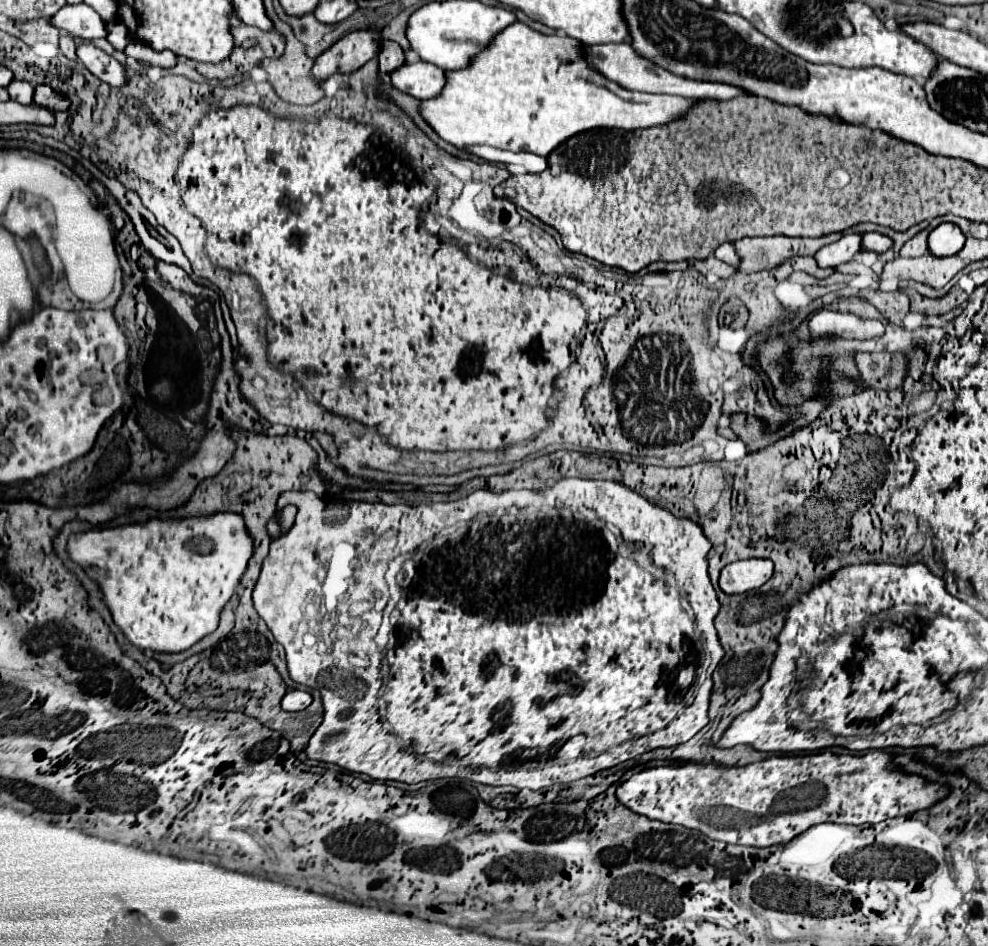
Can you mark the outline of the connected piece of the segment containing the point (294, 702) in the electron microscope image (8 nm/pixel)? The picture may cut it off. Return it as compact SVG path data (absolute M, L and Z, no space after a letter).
M290 690L284 698L282 698L282 708L288 712L298 712L304 710L312 704L312 696L308 692L302 690Z

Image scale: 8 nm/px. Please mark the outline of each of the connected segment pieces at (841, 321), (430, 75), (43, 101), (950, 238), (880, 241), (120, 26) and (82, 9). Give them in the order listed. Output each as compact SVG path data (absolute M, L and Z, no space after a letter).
M820 310L810 318L812 338L822 338L826 334L838 334L840 338L874 338L882 336L884 326L878 320L860 320L854 314Z
M406 62L390 72L392 86L418 100L432 98L444 86L444 70L426 62Z
M36 86L34 102L36 102L38 106L46 106L46 108L52 110L52 112L68 110L68 106L70 106L70 100L68 100L64 94L52 90L50 86Z
M940 224L938 228L934 228L928 236L928 250L930 254L934 254L936 258L946 258L946 256L954 256L956 252L962 250L966 236L962 234L962 230L956 224Z
M870 232L870 234L864 234L862 236L862 244L860 244L862 252L874 252L874 254L882 254L886 250L892 248L892 240L888 236L882 236L882 234L876 234L876 232Z
M120 20L110 22L110 24L108 24L108 30L110 30L110 36L108 36L106 40L108 40L114 48L124 50L124 48L126 48L126 44L130 42L130 36L128 36L128 30L126 30L124 22L120 22Z
M66 4L62 10L58 10L58 14L52 16L52 22L54 22L56 28L68 30L74 36L84 38L84 40L94 40L94 38L106 38L108 36L104 20L88 4L78 4L78 6Z

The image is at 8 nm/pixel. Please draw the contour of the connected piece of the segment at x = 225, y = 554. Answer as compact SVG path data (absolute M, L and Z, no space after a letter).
M222 512L210 518L150 520L148 524L90 530L80 536L70 536L68 552L78 564L88 568L86 574L90 578L100 582L114 622L134 646L150 652L182 652L216 630L220 610L232 598L246 572L252 542L242 518Z

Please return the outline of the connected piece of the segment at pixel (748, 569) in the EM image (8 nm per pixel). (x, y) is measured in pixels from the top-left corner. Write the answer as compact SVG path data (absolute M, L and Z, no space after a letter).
M762 558L732 562L720 572L720 588L724 594L744 594L760 588L772 576L772 562Z

